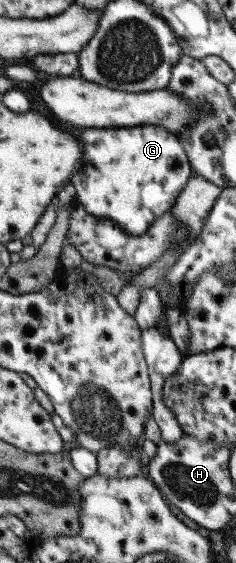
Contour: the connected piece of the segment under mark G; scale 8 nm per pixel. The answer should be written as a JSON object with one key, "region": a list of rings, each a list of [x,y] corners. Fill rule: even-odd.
{"region":[[[140,124],[130,127],[85,128],[79,138],[82,143],[82,167],[74,171],[70,183],[74,187],[75,201],[97,220],[116,223],[128,235],[142,235],[160,215],[169,211],[176,196],[192,175],[189,161],[176,135],[162,126]]]}

